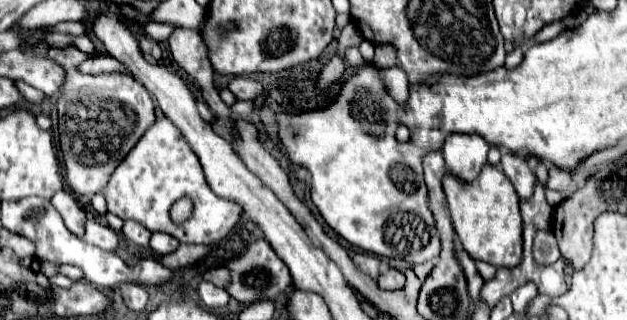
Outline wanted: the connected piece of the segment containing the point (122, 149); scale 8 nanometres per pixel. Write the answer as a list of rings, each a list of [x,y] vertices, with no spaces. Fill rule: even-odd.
[[[50,47],[46,57],[64,65],[66,71],[62,89],[58,89],[60,95],[58,127],[60,127],[60,147],[66,161],[66,179],[76,195],[92,197],[94,193],[104,189],[108,177],[118,167],[118,163],[138,143],[144,131],[154,123],[156,107],[154,101],[150,99],[150,93],[142,87],[142,83],[124,73],[96,75],[94,89],[86,89],[86,75],[78,71],[78,63],[62,61],[62,59],[76,59],[76,47],[64,47],[64,49]]]

